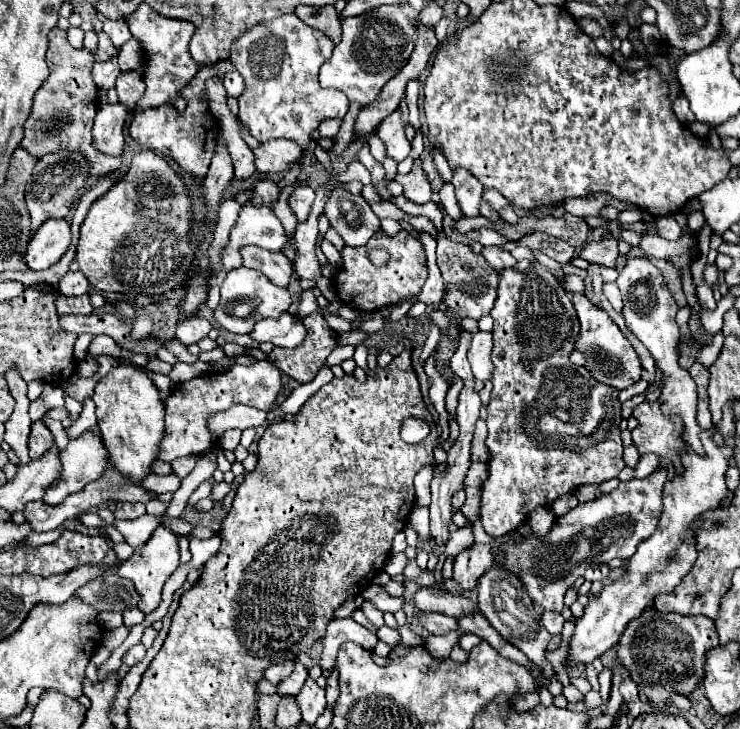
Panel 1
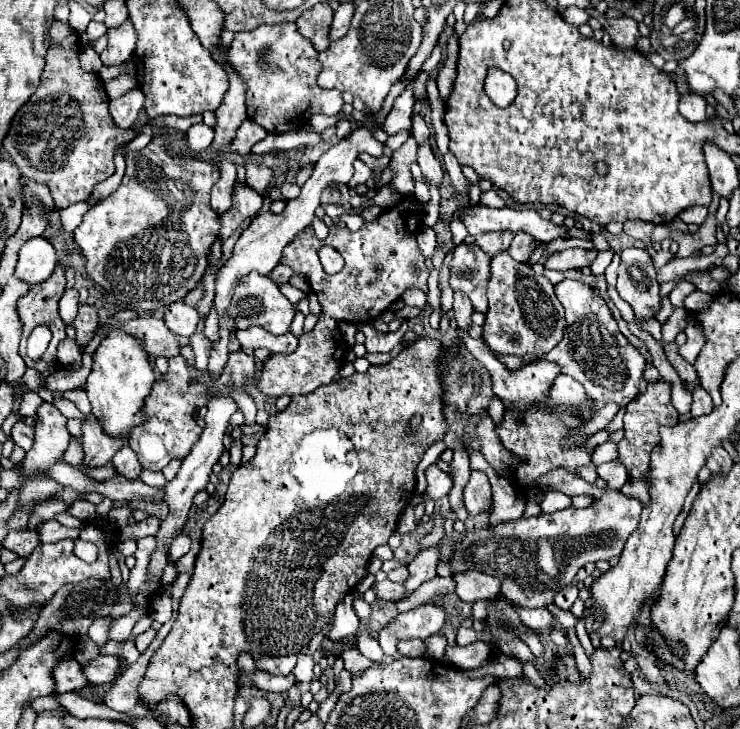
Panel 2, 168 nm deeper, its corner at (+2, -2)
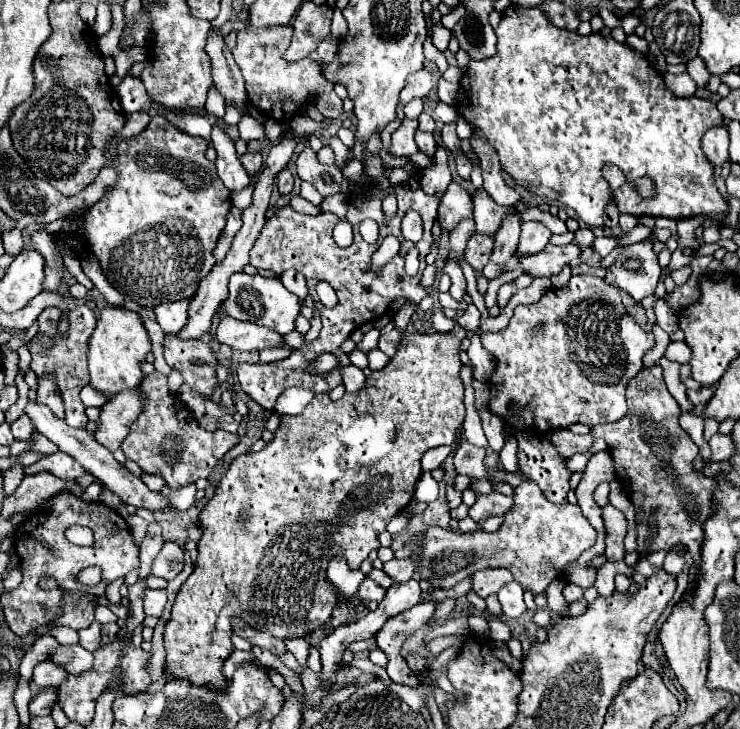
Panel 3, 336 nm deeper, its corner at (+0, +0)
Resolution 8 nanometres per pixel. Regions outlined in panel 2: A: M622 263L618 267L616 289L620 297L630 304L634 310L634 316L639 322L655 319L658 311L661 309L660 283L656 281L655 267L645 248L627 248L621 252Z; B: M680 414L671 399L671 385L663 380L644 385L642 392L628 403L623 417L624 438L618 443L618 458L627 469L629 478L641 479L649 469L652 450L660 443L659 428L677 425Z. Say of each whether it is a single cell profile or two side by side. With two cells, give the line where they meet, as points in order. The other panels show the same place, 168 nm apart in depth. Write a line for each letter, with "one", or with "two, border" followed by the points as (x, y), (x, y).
A: one
B: one

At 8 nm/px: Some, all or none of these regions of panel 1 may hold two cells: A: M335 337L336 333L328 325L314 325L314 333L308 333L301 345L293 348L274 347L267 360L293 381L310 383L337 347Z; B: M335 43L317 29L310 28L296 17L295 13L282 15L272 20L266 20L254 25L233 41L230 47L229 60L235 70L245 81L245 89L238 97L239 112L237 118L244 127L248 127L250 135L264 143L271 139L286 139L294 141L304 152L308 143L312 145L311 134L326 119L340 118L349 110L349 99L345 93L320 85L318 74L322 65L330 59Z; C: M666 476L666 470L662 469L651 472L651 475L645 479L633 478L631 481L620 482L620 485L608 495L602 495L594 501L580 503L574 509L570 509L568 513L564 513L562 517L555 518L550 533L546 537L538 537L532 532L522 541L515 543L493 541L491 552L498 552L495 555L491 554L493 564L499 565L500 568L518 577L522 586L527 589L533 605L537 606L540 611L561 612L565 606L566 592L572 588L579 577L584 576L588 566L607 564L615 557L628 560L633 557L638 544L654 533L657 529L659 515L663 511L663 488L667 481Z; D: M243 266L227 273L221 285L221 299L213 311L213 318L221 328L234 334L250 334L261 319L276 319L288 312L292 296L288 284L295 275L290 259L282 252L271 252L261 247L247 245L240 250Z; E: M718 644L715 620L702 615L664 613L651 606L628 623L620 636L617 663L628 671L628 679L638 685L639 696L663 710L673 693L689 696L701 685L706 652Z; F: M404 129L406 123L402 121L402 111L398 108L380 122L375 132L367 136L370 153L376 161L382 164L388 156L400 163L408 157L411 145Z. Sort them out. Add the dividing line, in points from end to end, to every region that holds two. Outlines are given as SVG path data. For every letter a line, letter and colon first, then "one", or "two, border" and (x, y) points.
A: one
B: one
C: one
D: two, border (243, 266), (253, 268), (261, 272), (271, 282), (287, 288)
E: one
F: two, border (376, 130), (379, 138), (385, 145), (387, 155)

